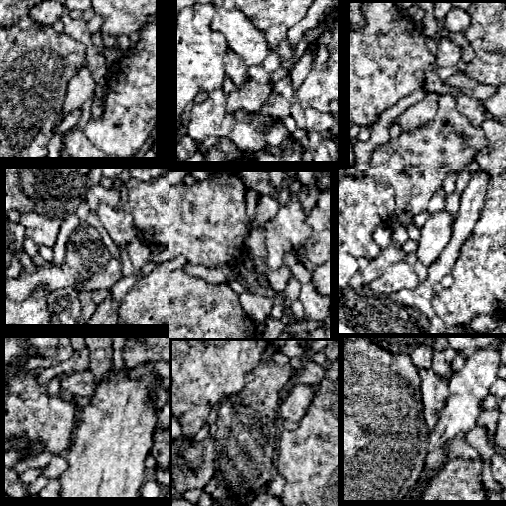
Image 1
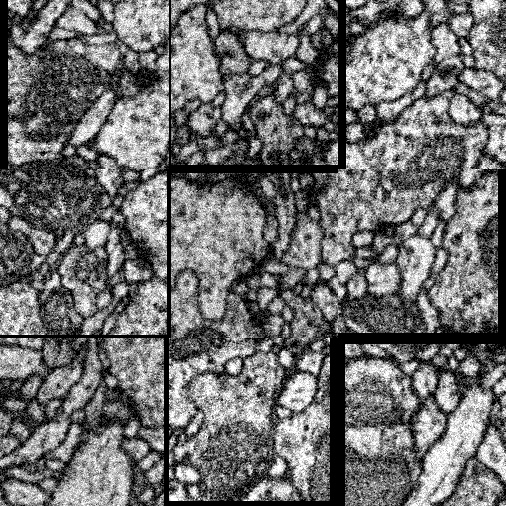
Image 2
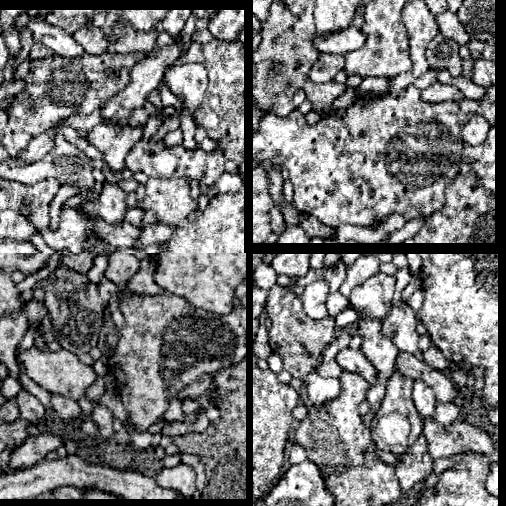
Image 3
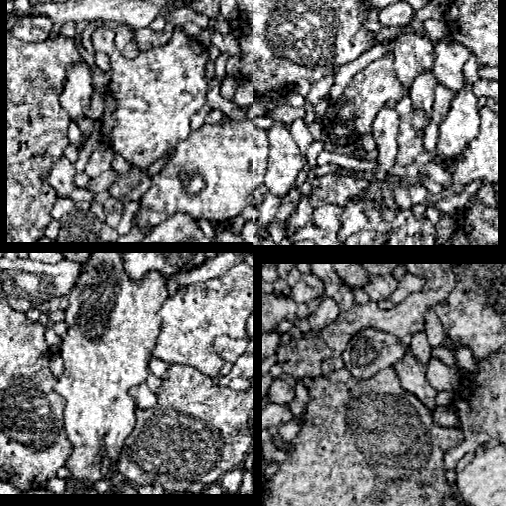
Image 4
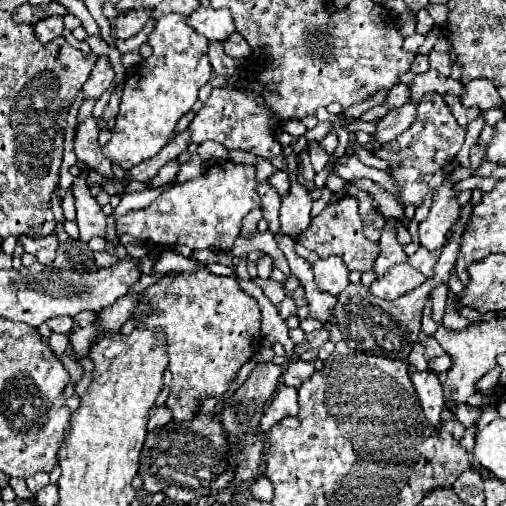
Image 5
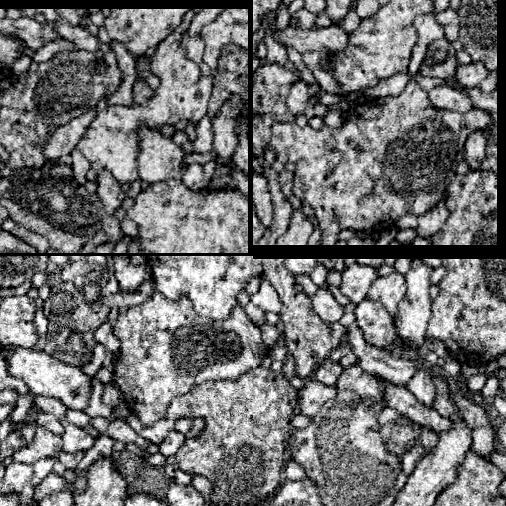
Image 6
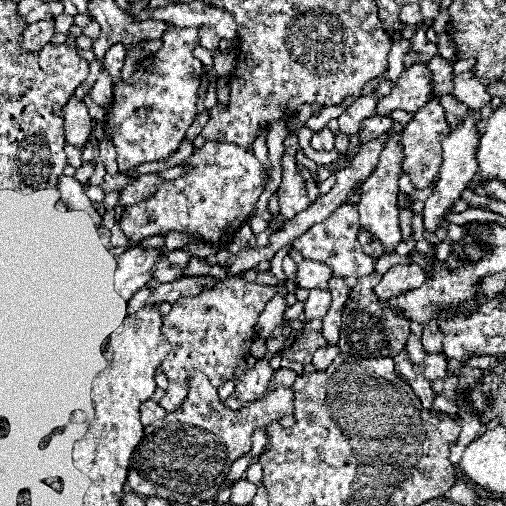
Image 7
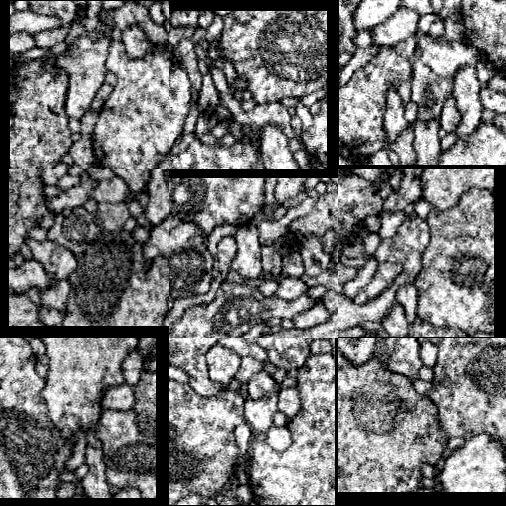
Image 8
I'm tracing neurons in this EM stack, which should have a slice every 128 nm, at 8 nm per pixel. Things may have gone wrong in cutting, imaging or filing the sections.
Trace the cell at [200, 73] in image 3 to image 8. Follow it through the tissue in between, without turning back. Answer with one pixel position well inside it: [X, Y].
[160, 101]

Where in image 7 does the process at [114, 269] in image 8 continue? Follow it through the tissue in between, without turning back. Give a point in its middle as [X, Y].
[118, 353]

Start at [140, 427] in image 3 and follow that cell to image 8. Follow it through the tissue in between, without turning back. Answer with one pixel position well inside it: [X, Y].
[182, 339]

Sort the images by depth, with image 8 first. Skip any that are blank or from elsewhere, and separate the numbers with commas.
8, 4, 7, 5, 1, 2, 6, 3

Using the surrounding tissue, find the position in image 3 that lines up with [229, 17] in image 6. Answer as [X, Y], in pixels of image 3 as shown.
[224, 18]

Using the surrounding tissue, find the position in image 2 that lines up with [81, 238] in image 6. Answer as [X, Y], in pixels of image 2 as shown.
[84, 226]

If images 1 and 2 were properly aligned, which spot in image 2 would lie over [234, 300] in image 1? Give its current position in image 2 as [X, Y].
[244, 301]

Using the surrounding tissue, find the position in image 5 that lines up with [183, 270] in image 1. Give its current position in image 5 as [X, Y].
[191, 267]

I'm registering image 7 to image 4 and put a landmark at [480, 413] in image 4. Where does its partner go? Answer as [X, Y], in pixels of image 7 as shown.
[472, 403]

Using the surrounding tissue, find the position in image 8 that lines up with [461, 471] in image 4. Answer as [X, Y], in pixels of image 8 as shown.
[453, 447]

